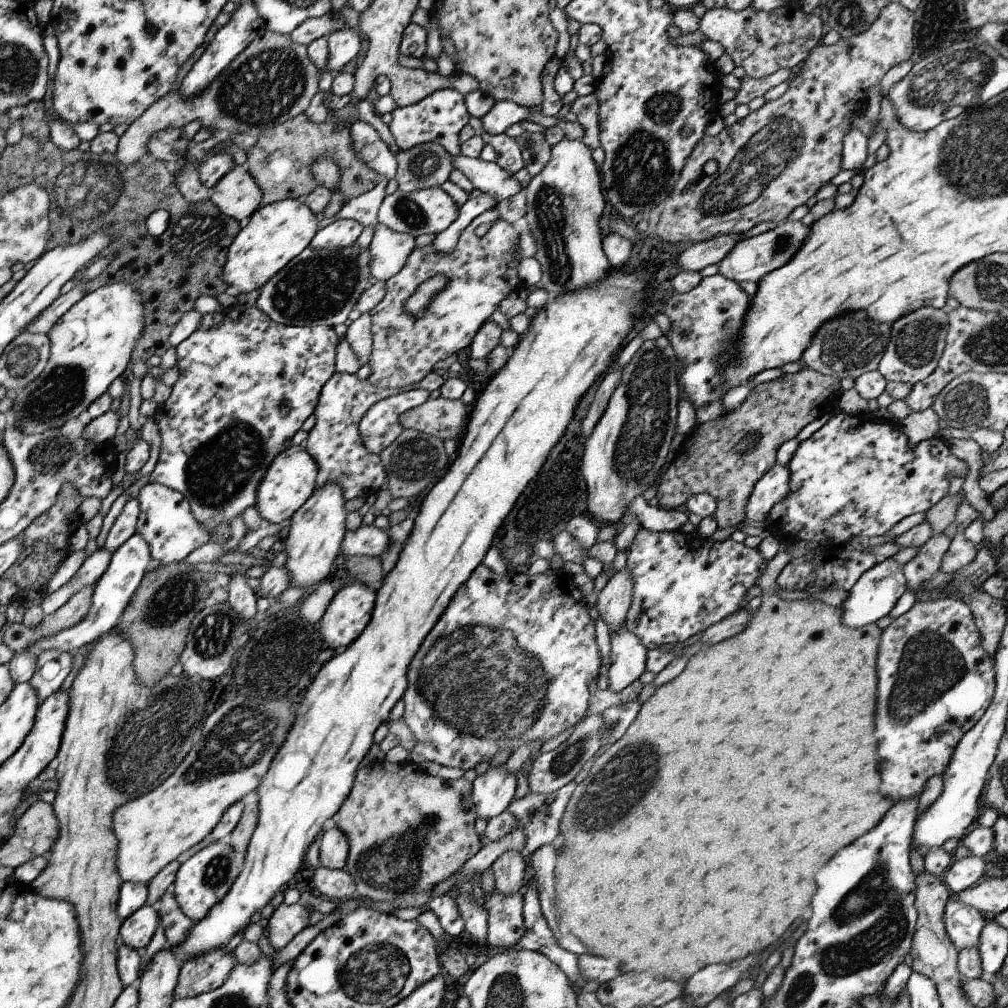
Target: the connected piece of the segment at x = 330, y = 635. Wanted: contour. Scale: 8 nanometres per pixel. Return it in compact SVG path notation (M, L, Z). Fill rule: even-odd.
M349 582L330 601L320 619L320 634L334 650L348 648L372 620L377 594L364 583Z

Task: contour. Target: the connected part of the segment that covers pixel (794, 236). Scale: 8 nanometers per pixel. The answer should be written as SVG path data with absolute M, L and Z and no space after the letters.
M788 221L774 230L742 239L736 243L724 260L717 264L719 273L737 283L748 281L757 283L769 272L786 265L802 246L802 241L809 237L810 231L811 227L807 227L801 221Z

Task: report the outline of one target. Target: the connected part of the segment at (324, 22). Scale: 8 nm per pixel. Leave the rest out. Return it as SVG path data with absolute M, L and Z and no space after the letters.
M332 13L321 17L310 17L300 24L296 30L293 30L290 36L295 43L306 46L314 39L326 37L338 28L343 28L344 24L346 21L343 16L333 17Z

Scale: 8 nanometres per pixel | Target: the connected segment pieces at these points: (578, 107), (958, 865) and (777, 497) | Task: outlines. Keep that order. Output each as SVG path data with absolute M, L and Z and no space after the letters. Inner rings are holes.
M596 95L577 97L571 104L571 111L576 113L577 121L583 126L584 136L582 142L592 150L601 146L599 141L599 102Z
M972 854L962 860L954 860L944 874L944 882L950 894L956 896L985 879L987 861Z
M774 465L756 482L748 502L745 516L754 524L763 524L772 507L790 496L790 471L787 466Z

